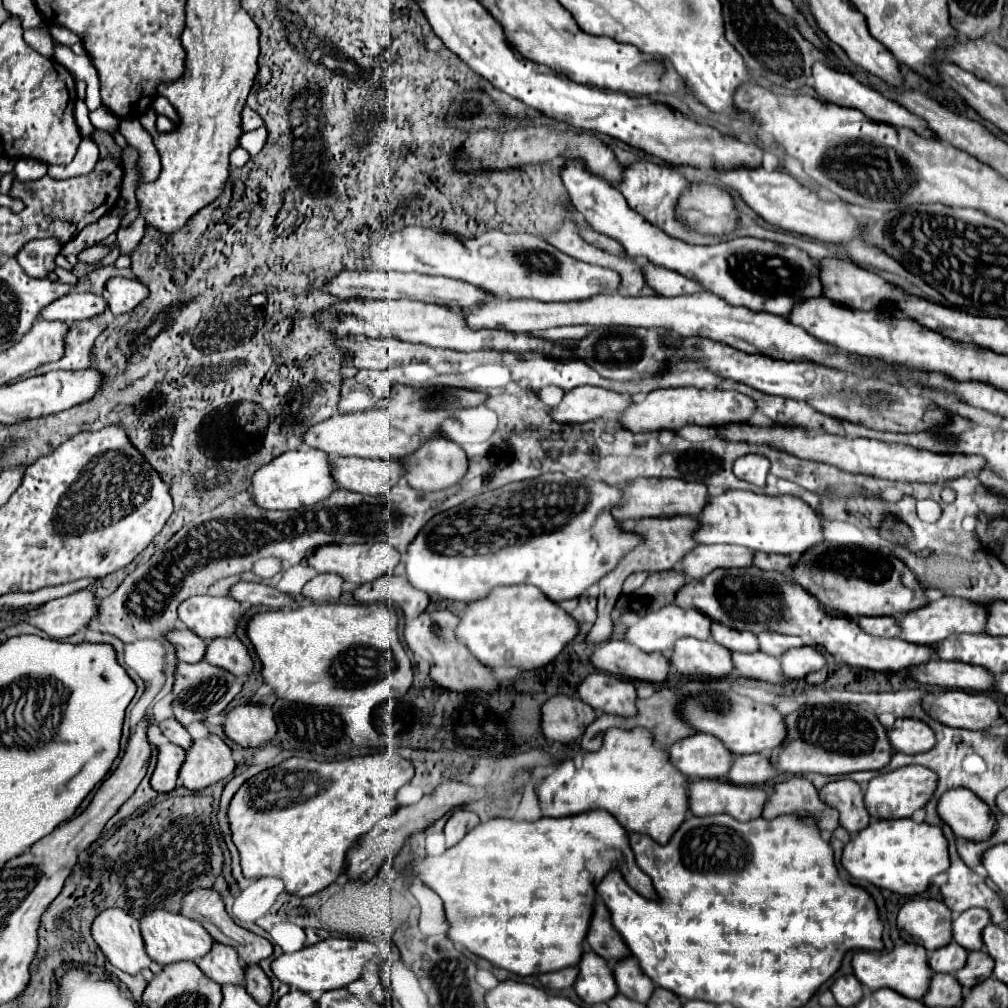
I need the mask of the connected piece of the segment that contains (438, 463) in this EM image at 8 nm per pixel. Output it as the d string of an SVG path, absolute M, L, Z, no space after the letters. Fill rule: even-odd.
M432 438L428 442L424 442L414 454L400 458L398 462L404 464L404 480L416 488L416 490L424 490L424 492L432 492L432 490L444 490L448 486L454 486L456 482L460 482L460 478L466 474L468 470L468 460L464 450L446 440L446 438Z

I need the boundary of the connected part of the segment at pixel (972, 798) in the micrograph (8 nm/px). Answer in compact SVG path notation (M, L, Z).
M968 788L946 790L938 802L938 816L952 828L958 838L986 840L994 832L994 814Z

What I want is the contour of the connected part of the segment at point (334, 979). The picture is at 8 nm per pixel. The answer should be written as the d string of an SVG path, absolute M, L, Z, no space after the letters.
M326 938L312 946L306 946L292 954L282 954L272 962L274 976L302 992L306 992L312 1000L316 1000L322 992L344 988L346 984L358 980L358 976L364 970L364 964L370 962L374 956L380 956L380 960L390 960L390 946L386 942L380 944L380 950L366 942L366 940L350 940L350 938Z

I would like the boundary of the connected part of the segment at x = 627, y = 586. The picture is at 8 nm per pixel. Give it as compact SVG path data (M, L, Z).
M638 572L631 574L622 586L622 594L632 594L632 592L635 592L644 581L645 579L642 573Z

